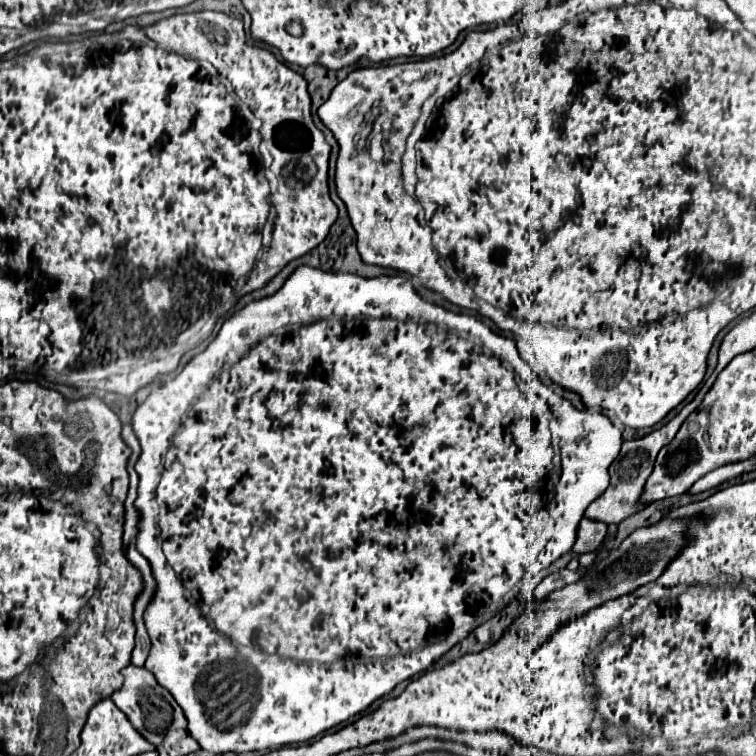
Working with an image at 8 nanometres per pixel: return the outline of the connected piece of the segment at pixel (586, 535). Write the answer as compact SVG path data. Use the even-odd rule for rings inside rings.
M582 518L580 526L578 526L578 538L576 538L576 546L572 548L574 554L584 554L584 552L592 552L598 548L598 544L604 540L606 536L606 524L604 522L596 522L590 518Z

